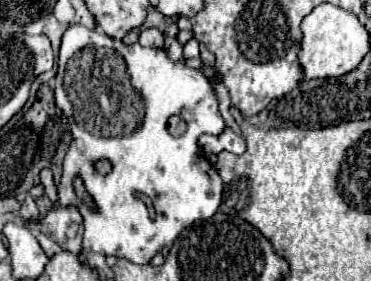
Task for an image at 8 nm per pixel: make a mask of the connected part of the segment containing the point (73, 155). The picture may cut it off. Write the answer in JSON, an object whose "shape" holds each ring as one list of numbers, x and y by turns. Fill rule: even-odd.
{"shape":[[72,25,61,39,54,99,56,106,68,118,73,115,74,109,74,139,64,157,64,173,58,187,58,203,76,207,82,213,84,237,88,237,88,245,84,247,84,251,124,257,132,263,146,265,162,247,170,247,186,225,198,219,210,219,218,211,222,203,222,179,218,177,210,161,204,159,198,147,198,139,204,133,220,135,226,129,226,121,222,119,218,109,218,95,212,83,202,75,202,71,188,67,184,59,170,59,164,49,142,47,140,43,126,45,122,41,110,39,100,31,86,29,84,25],[132,75,144,75,144,95,134,89],[172,115,182,117,188,125,186,133,180,137,172,137,166,129,166,121],[104,133,128,135,104,137],[100,159,108,159,112,163,110,175,100,175,96,171,94,165],[74,177,80,177,84,181,86,191,92,195,98,207,96,213,88,211,86,205,82,205,82,201,74,195]]}

